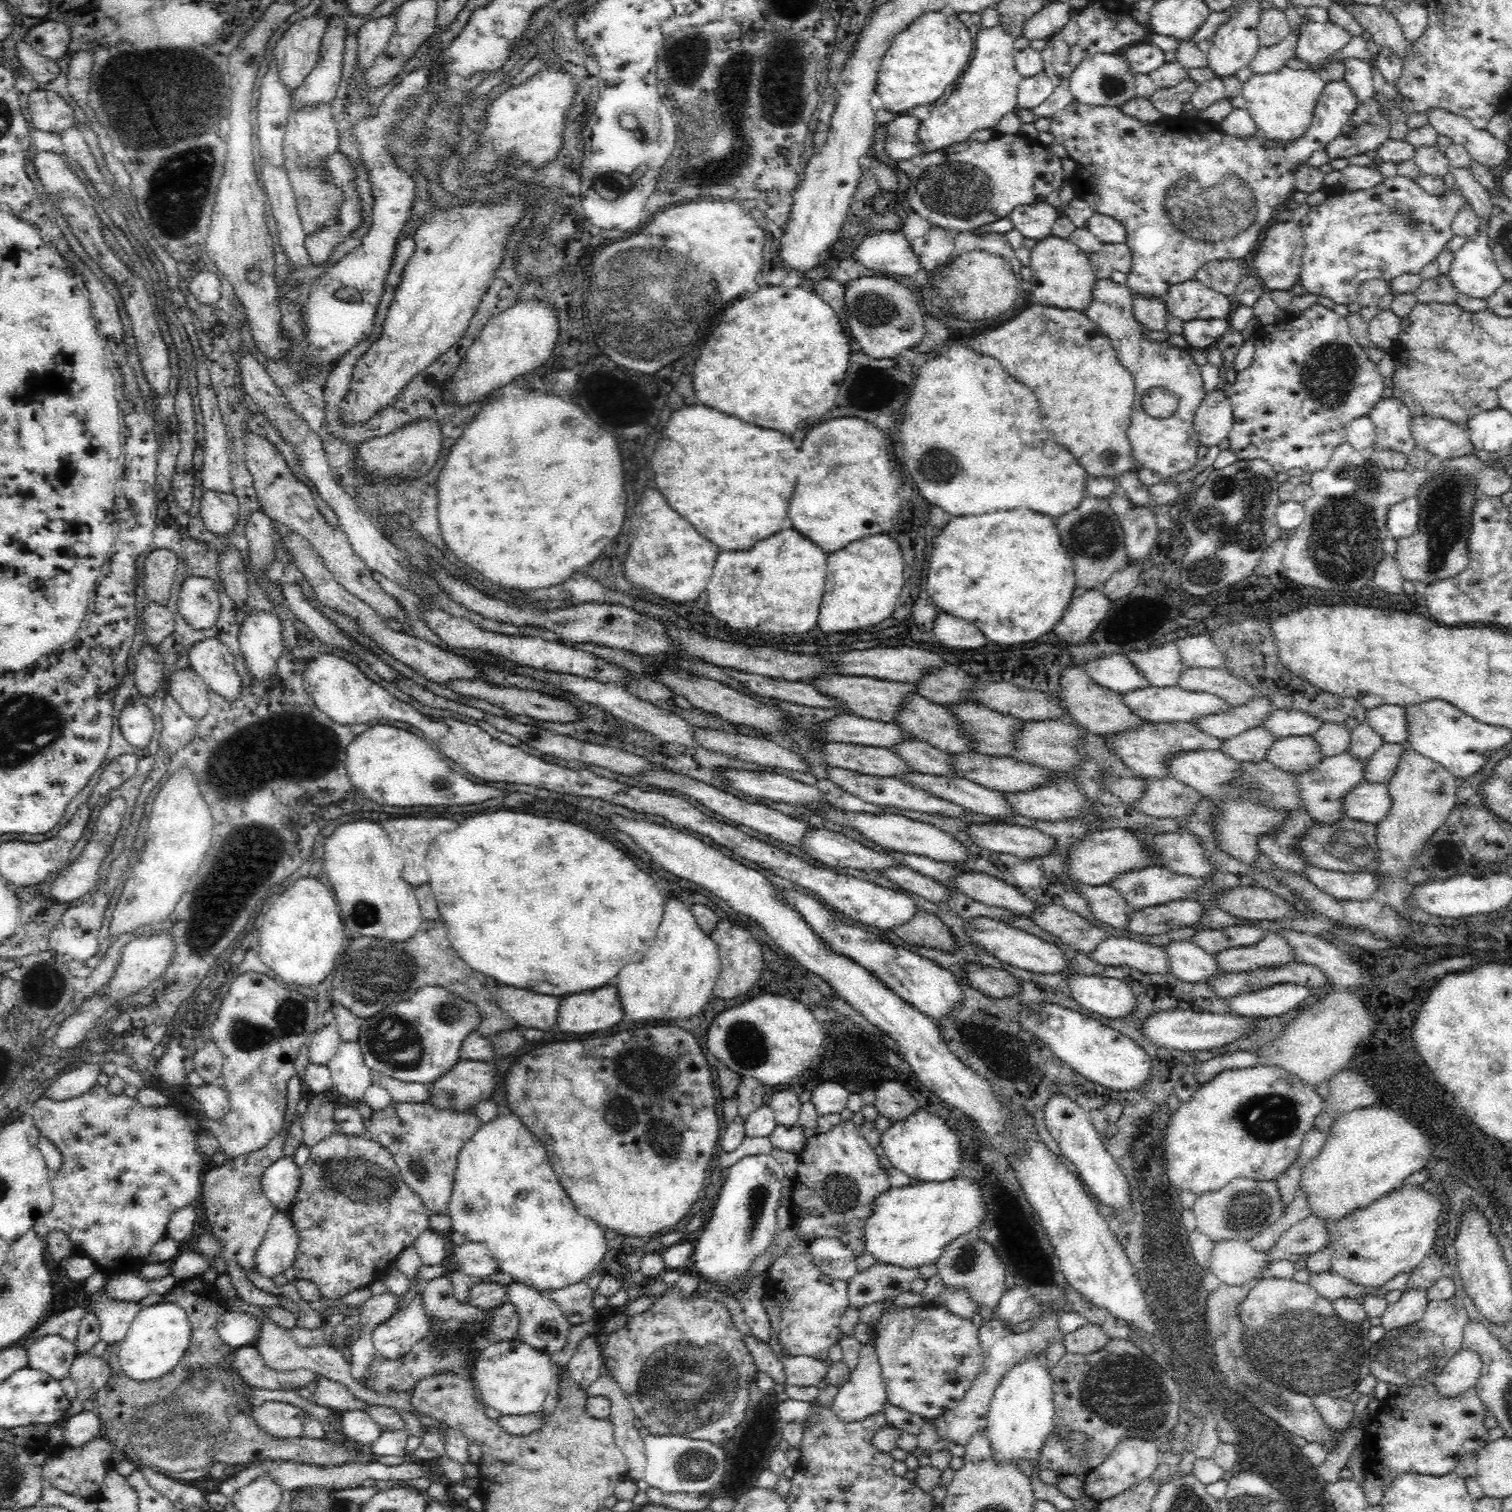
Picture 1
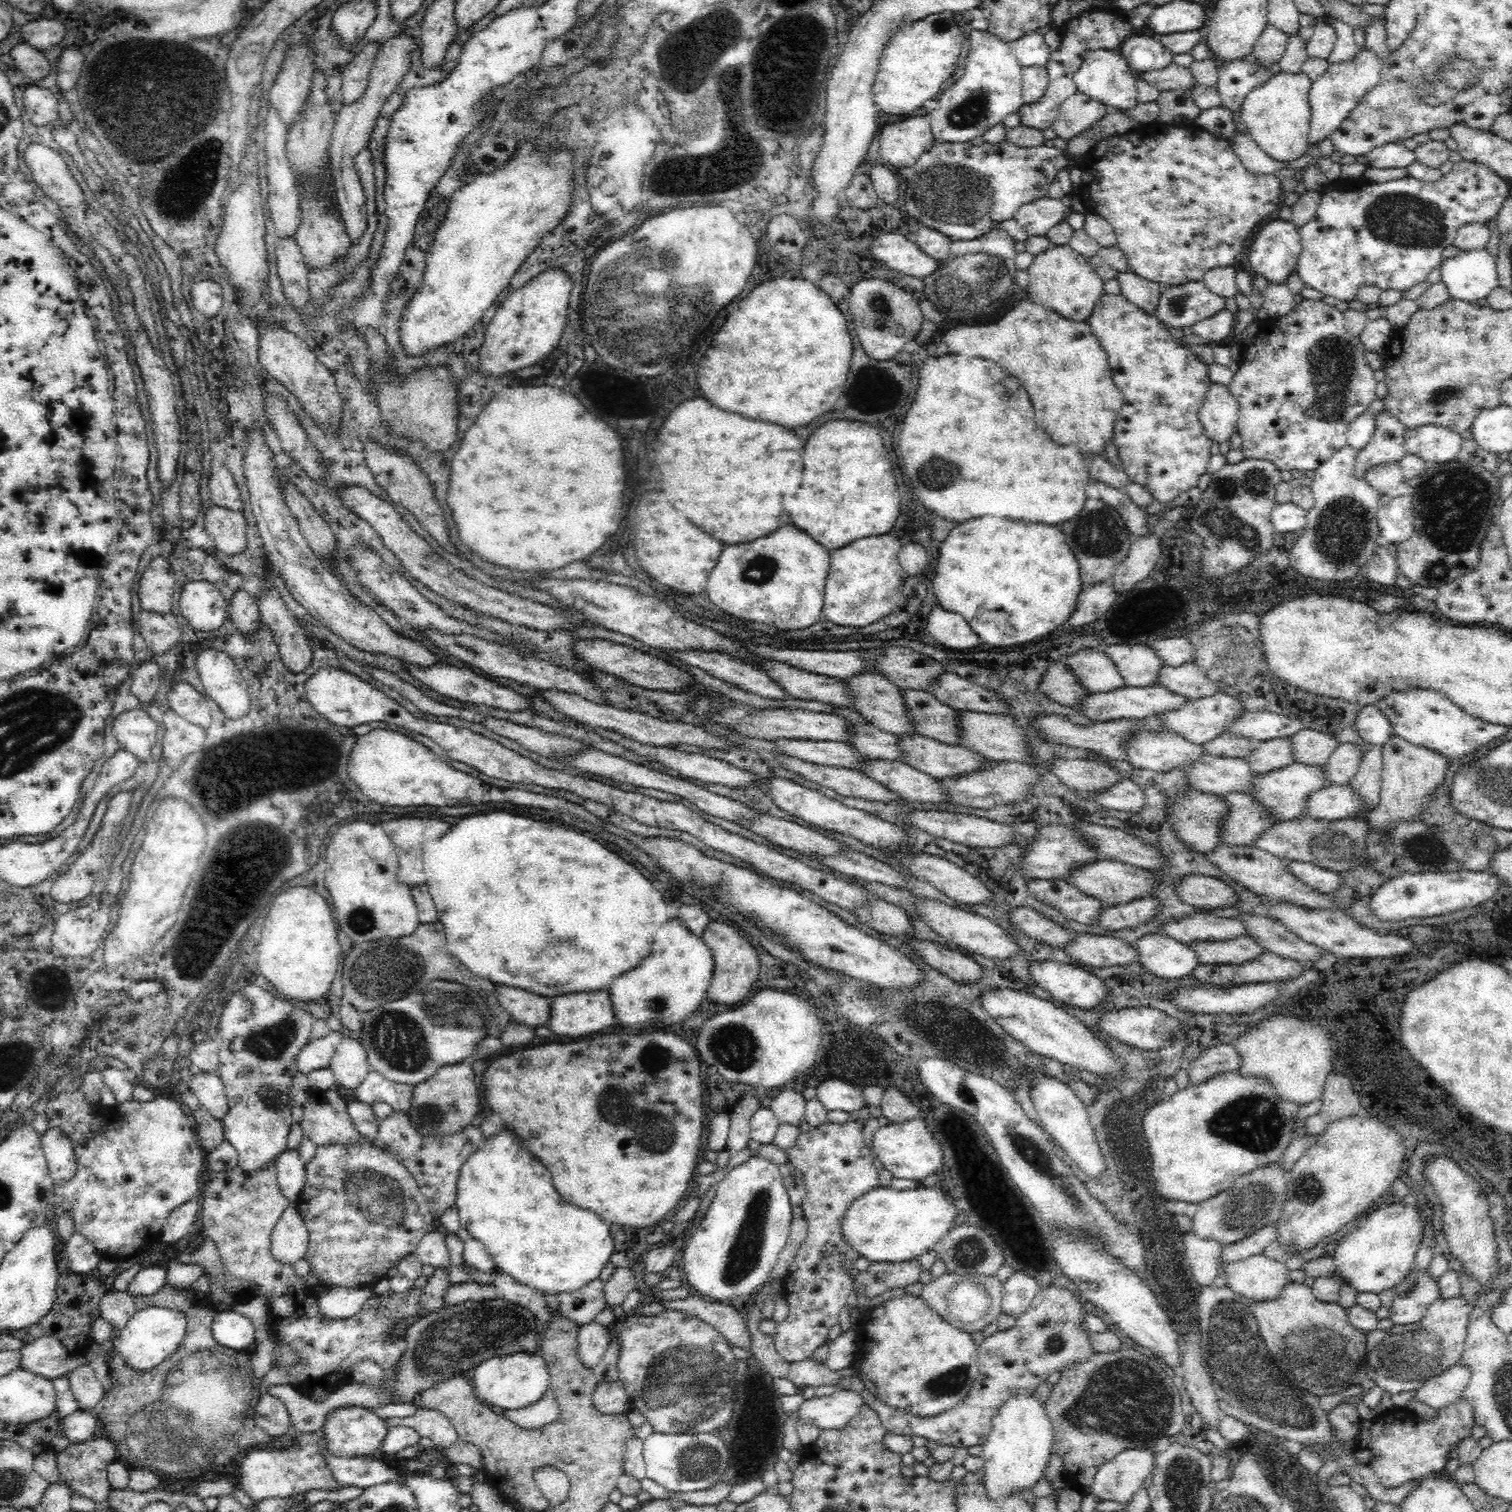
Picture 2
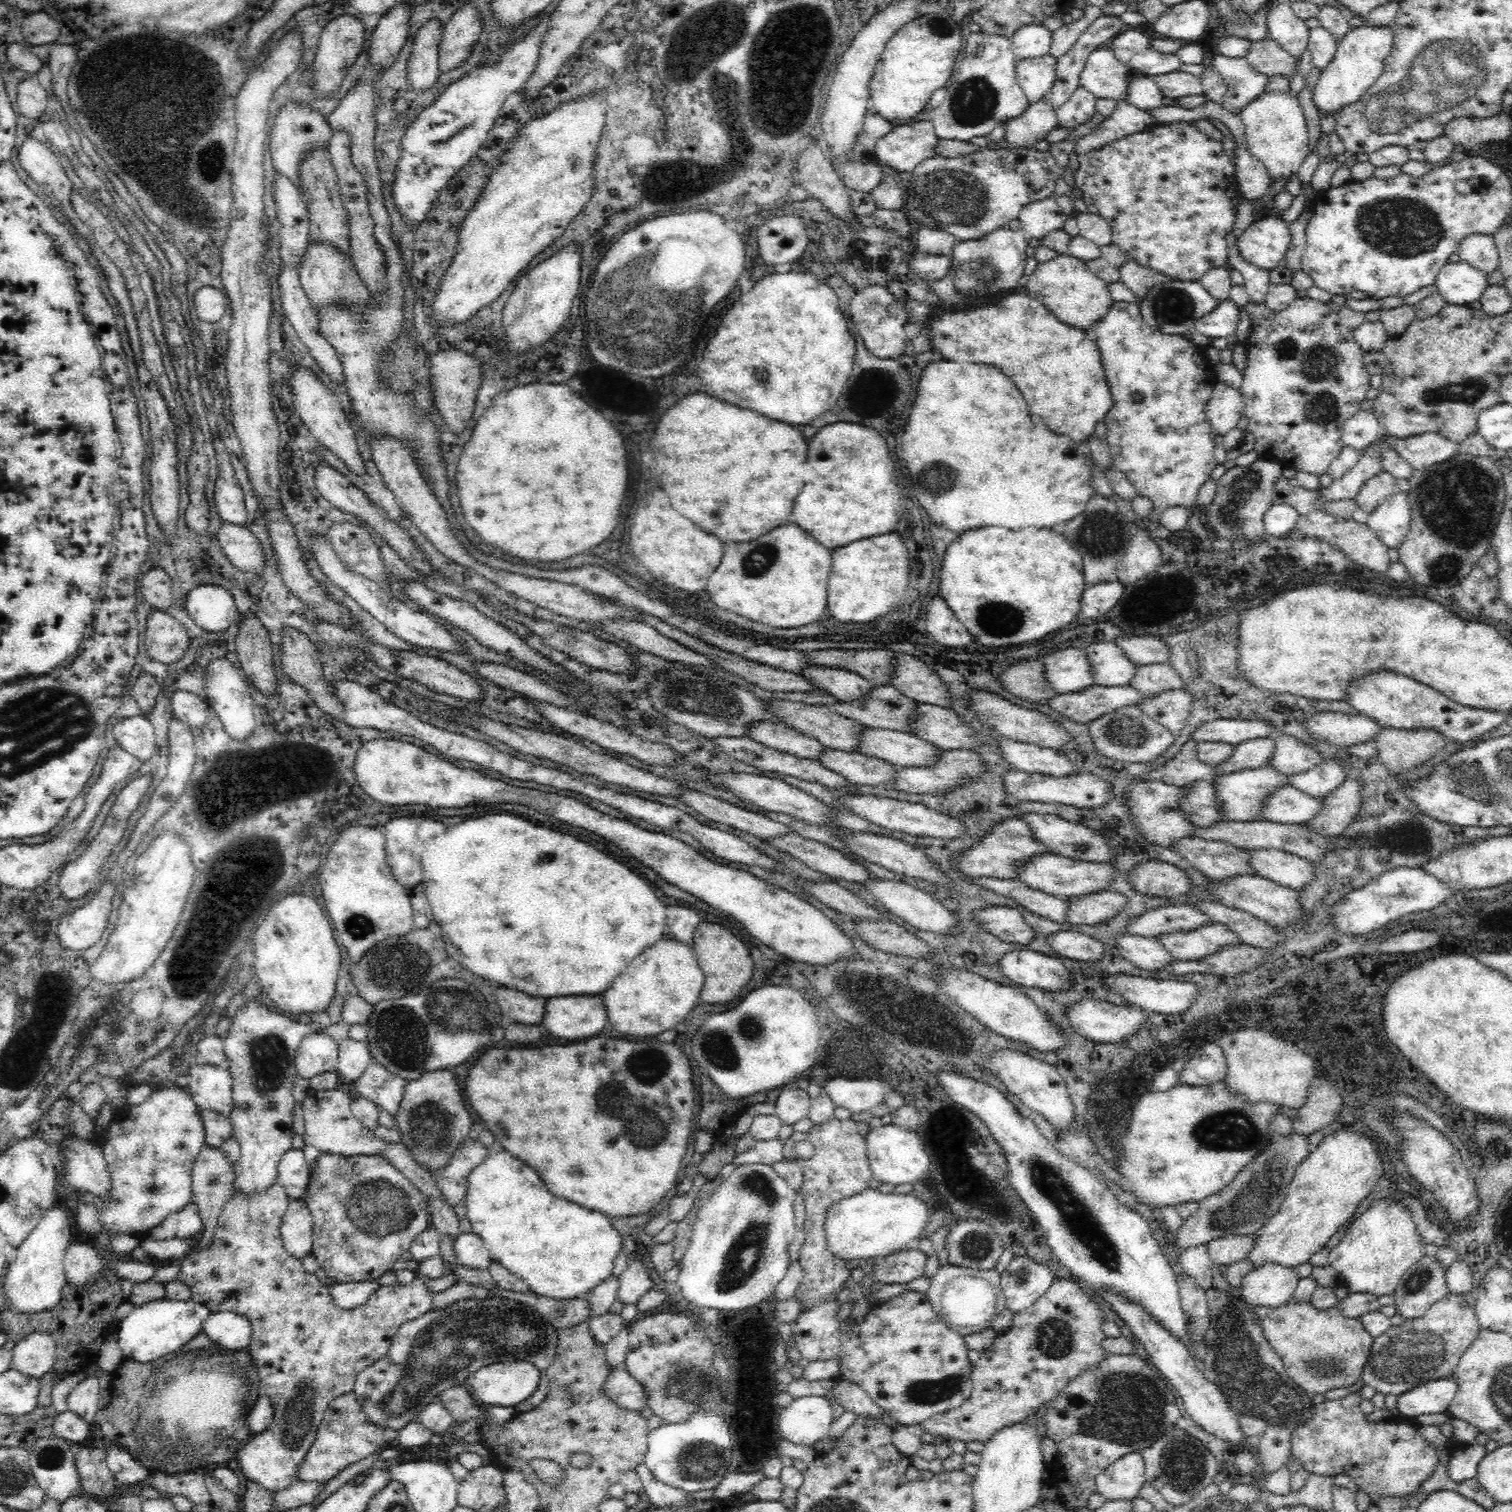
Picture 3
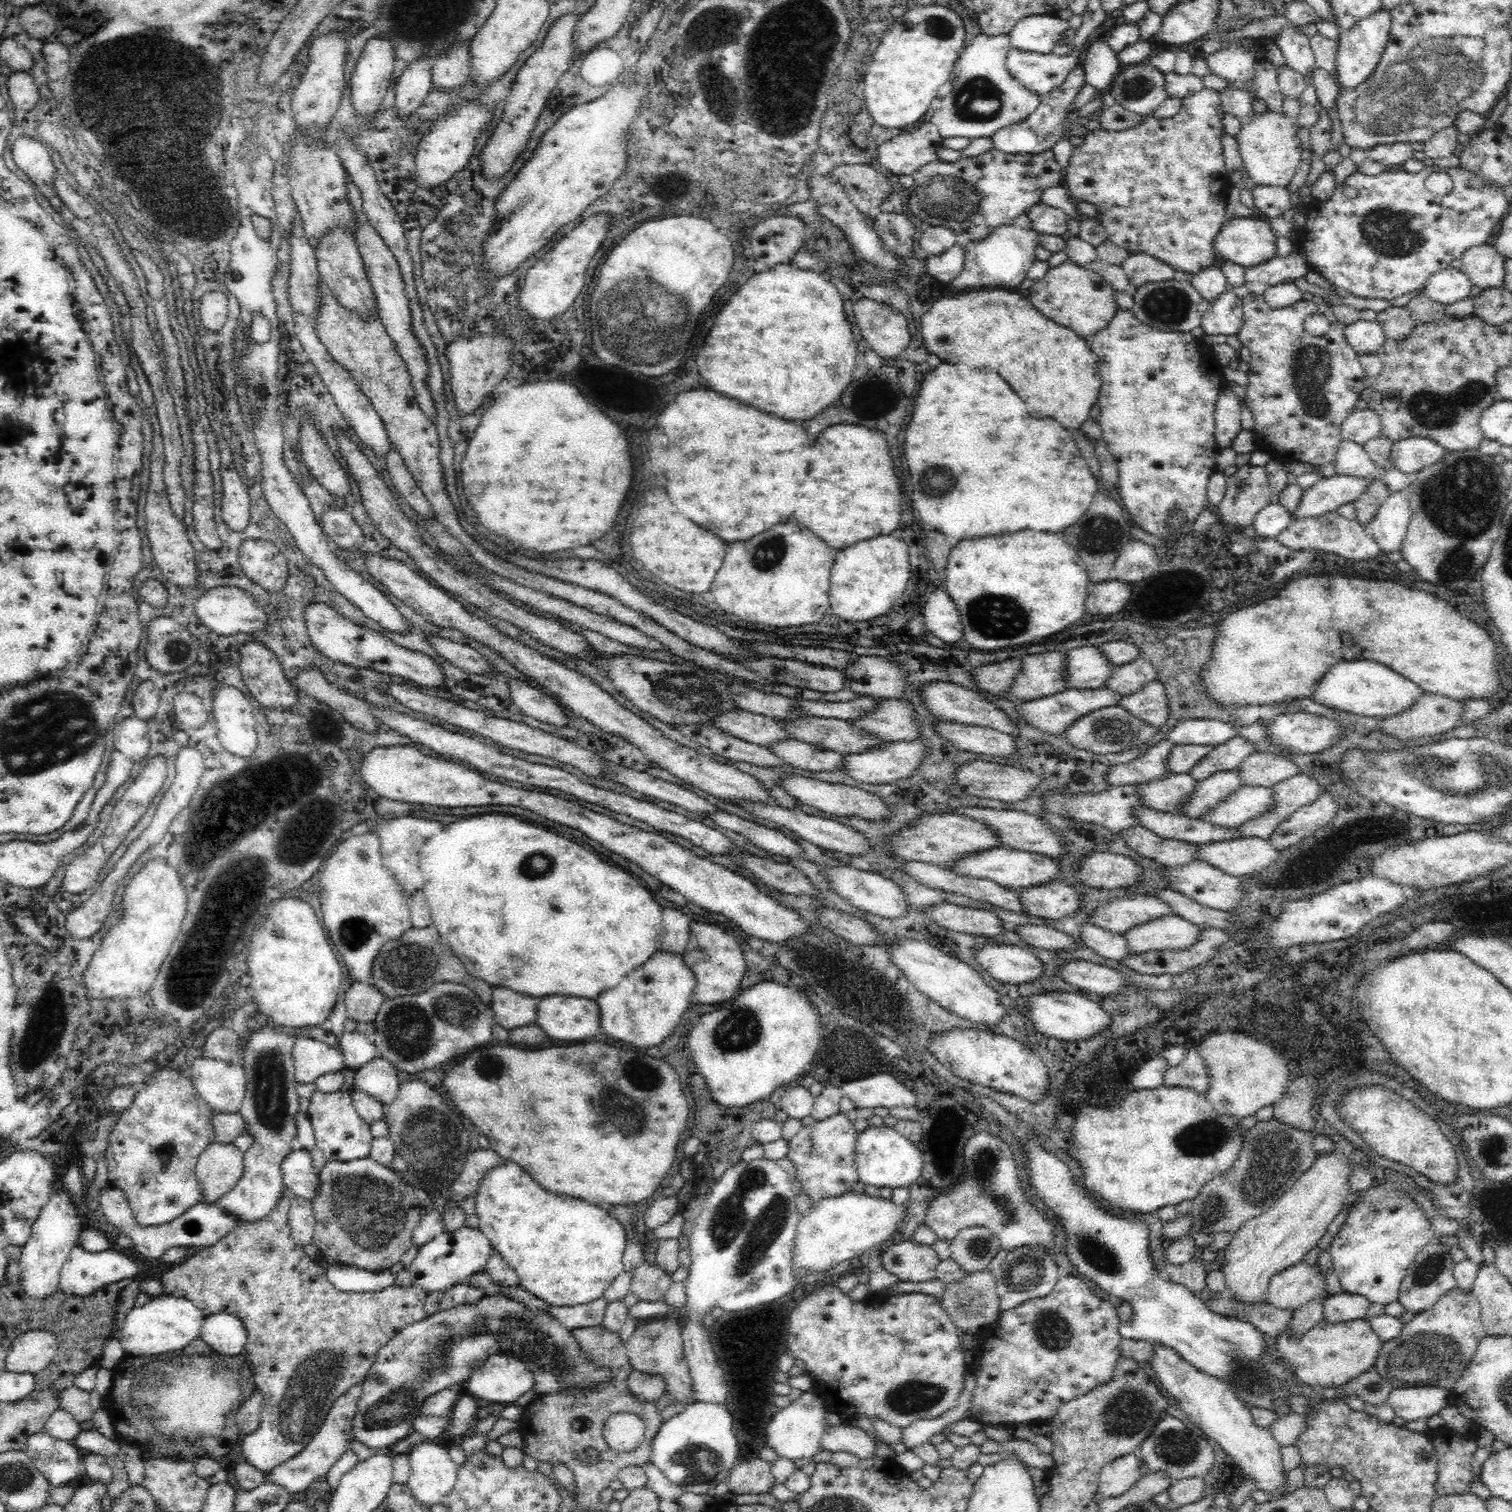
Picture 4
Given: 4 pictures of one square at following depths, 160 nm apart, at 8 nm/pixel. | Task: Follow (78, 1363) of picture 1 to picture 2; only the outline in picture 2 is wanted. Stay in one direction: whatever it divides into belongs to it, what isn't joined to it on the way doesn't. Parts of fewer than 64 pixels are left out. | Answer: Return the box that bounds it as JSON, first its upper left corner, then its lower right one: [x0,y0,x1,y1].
[67,1365,105,1412]

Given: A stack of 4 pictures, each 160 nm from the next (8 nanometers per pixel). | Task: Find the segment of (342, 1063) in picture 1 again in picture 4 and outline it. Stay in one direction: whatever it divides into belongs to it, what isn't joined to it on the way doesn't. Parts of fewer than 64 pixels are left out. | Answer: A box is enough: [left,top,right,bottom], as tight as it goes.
[340,1028,379,1069]

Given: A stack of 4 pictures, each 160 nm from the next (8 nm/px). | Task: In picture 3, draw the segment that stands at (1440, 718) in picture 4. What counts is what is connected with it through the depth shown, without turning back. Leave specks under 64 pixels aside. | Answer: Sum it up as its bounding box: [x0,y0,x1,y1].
[1375,727,1447,774]

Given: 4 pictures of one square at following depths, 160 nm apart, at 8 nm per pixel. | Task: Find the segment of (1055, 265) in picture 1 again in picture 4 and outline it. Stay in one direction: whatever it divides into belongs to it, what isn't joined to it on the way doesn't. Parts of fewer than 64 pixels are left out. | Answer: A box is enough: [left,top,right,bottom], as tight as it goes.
[1029,260,1119,341]

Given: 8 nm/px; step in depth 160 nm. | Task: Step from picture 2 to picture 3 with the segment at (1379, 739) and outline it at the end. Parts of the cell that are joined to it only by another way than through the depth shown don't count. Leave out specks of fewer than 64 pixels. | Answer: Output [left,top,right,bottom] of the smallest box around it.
[1306,712,1379,747]

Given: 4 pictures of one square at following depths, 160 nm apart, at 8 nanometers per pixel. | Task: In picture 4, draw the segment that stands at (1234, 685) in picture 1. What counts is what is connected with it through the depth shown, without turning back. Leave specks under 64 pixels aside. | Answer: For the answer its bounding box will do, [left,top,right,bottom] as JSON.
[1101,658,1156,696]

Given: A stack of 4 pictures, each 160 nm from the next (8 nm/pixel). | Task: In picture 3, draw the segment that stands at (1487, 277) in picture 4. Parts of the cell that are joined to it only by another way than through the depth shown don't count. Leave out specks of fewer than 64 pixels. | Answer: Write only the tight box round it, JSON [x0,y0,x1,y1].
[1457,234,1499,275]

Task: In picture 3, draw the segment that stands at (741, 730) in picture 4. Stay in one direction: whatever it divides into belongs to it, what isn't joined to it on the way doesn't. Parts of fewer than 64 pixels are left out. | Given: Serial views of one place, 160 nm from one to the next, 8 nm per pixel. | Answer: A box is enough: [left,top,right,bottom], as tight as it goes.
[747,720,828,758]

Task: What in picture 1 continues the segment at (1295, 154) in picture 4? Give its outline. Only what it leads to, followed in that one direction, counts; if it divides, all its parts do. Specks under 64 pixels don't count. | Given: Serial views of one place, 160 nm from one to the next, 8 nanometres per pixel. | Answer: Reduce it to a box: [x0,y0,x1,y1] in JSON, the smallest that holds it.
[1242,66,1324,143]

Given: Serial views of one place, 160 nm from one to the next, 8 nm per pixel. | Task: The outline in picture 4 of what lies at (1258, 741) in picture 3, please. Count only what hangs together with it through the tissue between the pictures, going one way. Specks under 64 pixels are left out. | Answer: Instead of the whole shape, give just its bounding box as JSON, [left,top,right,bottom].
[1188,735,1254,781]

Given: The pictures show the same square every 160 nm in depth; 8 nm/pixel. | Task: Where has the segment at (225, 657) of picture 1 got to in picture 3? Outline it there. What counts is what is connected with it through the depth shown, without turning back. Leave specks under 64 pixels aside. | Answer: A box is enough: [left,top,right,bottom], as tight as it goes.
[204,659,254,741]

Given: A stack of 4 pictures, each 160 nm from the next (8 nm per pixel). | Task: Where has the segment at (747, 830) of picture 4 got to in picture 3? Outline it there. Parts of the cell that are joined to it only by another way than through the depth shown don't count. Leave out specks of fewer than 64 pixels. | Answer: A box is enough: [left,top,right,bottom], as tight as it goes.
[761,831,871,883]

